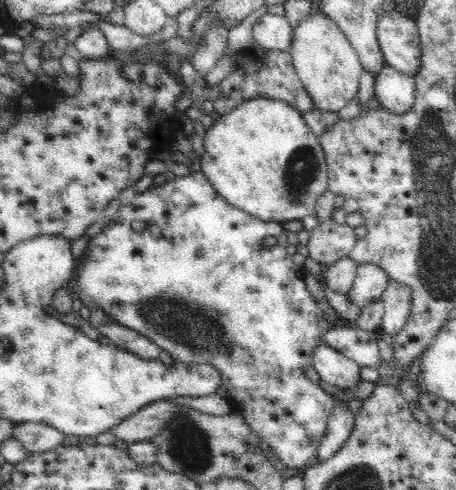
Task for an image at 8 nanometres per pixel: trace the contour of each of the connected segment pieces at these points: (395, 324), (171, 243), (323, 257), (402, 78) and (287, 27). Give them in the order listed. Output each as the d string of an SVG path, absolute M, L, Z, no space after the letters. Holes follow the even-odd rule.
M388 278L380 298L384 307L381 325L388 335L395 335L403 329L411 309L411 292L408 285Z
M192 171L188 176L175 177L174 180L166 180L159 186L153 185L146 192L136 193L135 197L126 205L122 205L115 214L113 222L89 242L82 252L78 265L74 266L70 280L64 284L72 296L81 299L82 304L92 307L99 307L110 316L110 319L118 321L120 325L134 329L140 335L150 338L158 348L166 350L171 354L174 361L186 363L212 363L218 367L222 375L222 384L229 392L228 398L231 404L242 405L246 423L272 447L274 455L284 463L288 469L304 469L306 464L316 458L316 449L320 446L324 434L326 434L327 422L332 412L335 401L332 396L324 391L319 384L316 384L303 374L303 370L311 364L314 349L324 342L325 332L336 325L324 318L324 315L314 297L306 289L304 278L300 270L295 266L293 257L286 252L288 233L283 228L283 223L266 222L260 220L231 204L228 204L214 190L202 171ZM276 237L277 244L266 247L263 239Z
M332 218L324 222L319 221L309 235L310 240L306 244L309 256L324 267L348 256L358 240L352 226L345 222L336 223Z
M389 64L381 66L374 75L374 98L386 110L404 114L414 104L416 84L414 77L401 73Z
M266 14L252 28L252 38L265 50L280 49L288 51L292 40L292 26L285 16Z

